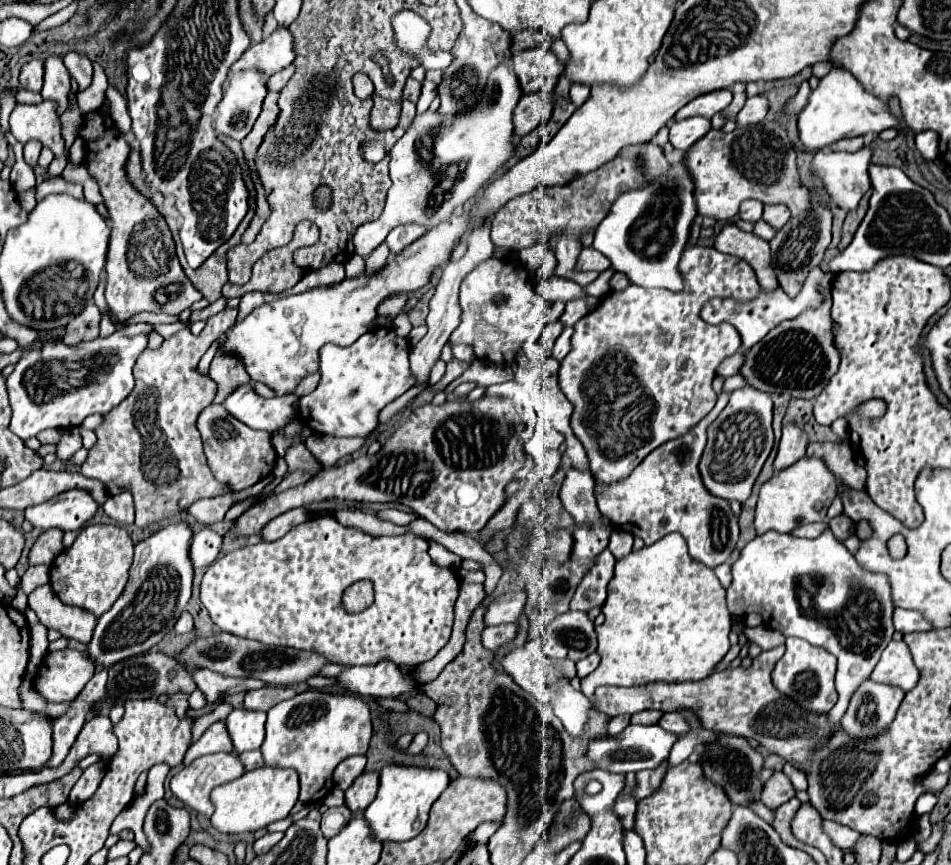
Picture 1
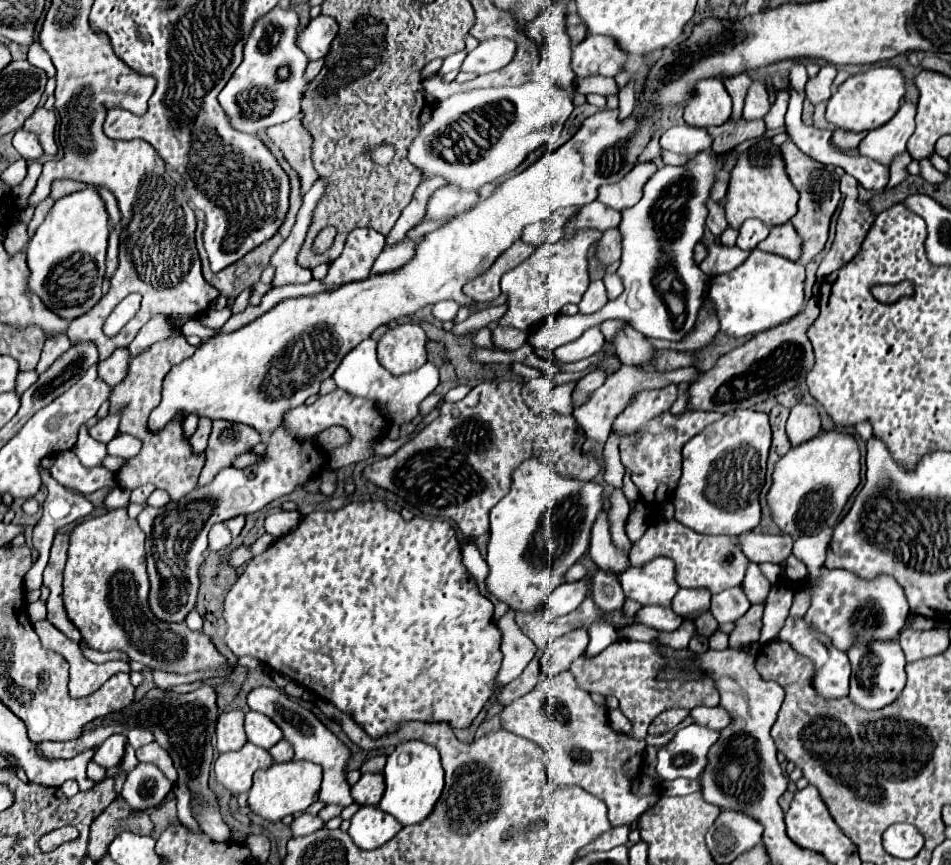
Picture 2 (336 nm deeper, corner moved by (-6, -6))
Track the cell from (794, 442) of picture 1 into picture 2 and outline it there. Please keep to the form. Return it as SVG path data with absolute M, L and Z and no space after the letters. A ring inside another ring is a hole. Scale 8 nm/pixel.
M795 404L791 408L791 416L787 420L787 438L791 442L791 446L799 446L805 440L811 440L815 436L821 434L821 418L815 406L811 404Z

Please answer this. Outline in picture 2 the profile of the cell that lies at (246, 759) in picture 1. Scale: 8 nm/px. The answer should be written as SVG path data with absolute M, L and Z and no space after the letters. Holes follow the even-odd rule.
M281 740L279 744L275 744L269 750L269 754L273 756L273 762L289 762L289 760L293 760L293 748L285 740Z

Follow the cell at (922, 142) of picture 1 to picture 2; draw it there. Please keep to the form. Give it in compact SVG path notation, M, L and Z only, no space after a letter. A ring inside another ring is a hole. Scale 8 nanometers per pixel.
M873 68L865 74L857 74L847 78L839 90L829 98L827 104L827 122L835 124L835 128L849 132L867 132L887 124L899 110L901 98L905 94L903 74L897 68Z

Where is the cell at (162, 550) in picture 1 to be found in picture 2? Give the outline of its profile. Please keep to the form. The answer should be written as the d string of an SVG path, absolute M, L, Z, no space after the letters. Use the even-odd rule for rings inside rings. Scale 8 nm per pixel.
M279 426L267 440L265 462L245 470L233 466L225 468L211 484L195 488L179 502L169 502L163 508L143 508L143 512L137 516L137 522L147 536L145 550L151 582L149 608L155 618L163 622L185 622L187 614L195 608L199 594L199 568L205 562L209 528L241 514L247 516L259 512L275 498L293 492L295 486L301 486L309 478L317 476L321 472L321 464L325 462L325 458L319 456L321 450L323 448L317 440L293 438L283 432L283 426Z

